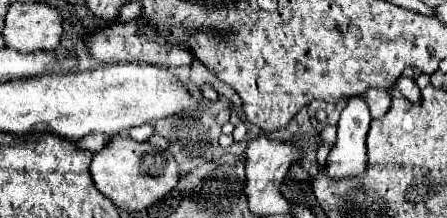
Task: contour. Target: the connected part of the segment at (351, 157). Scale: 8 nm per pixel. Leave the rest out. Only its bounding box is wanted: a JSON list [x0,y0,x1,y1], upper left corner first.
[329,96,371,178]

